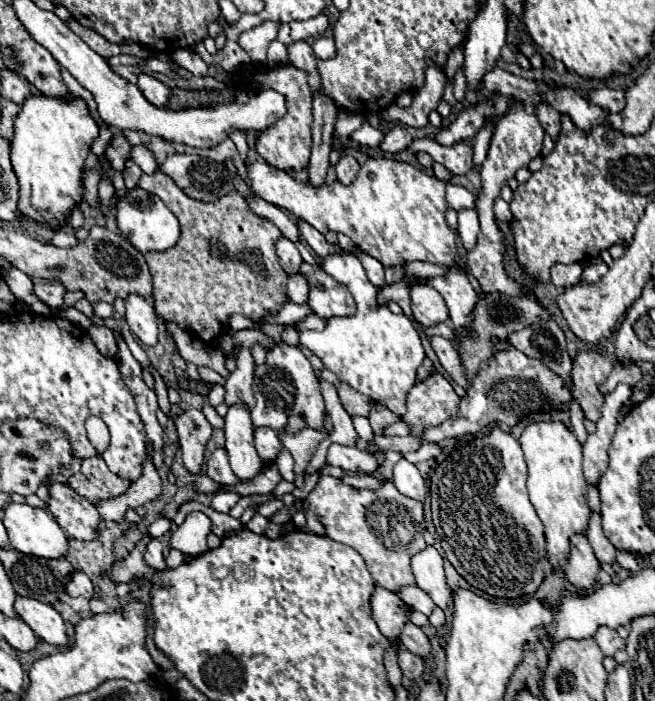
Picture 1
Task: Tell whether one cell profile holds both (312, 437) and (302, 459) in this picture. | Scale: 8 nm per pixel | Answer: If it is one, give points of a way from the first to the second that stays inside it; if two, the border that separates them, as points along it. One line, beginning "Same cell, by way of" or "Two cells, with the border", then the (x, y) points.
Same cell, by way of (302, 448)

